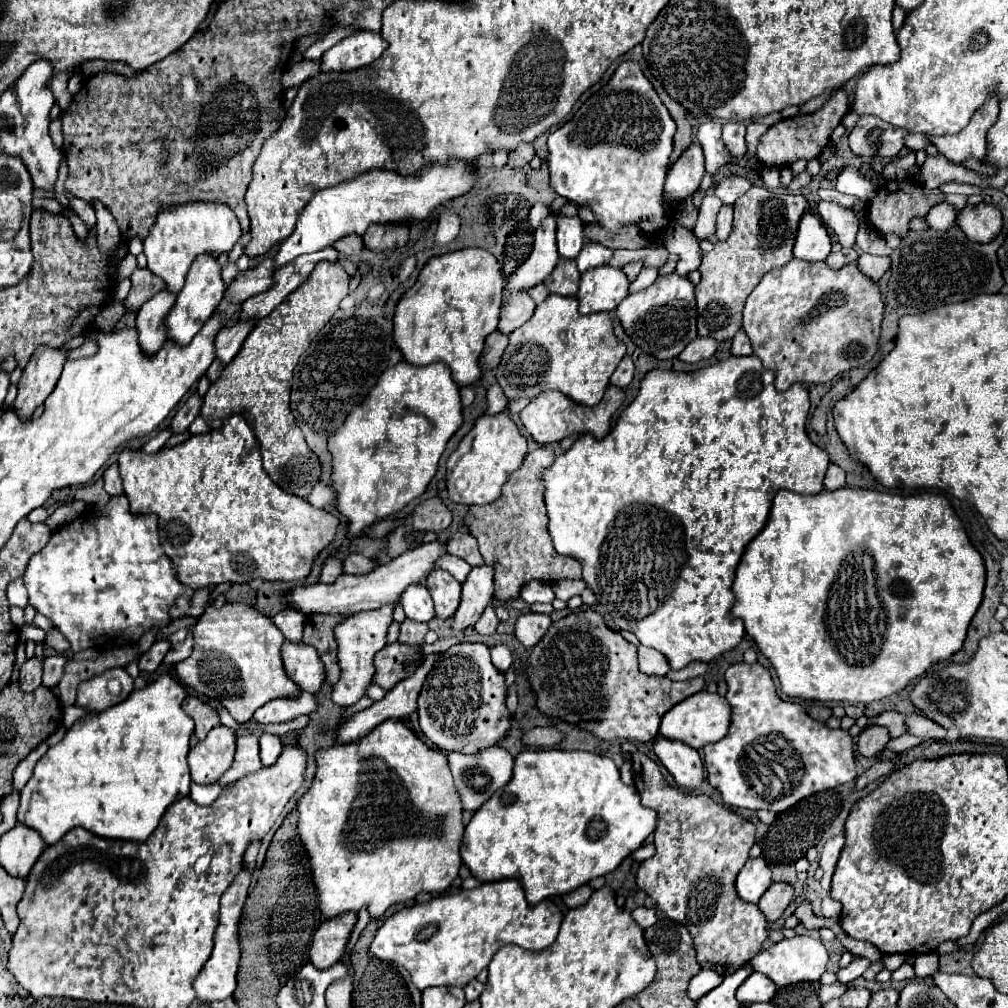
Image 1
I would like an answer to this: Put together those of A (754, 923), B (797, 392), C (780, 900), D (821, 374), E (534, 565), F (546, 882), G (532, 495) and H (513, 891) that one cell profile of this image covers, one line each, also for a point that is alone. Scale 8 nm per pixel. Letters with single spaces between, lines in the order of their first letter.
A
B
C
D
E G
F
H

